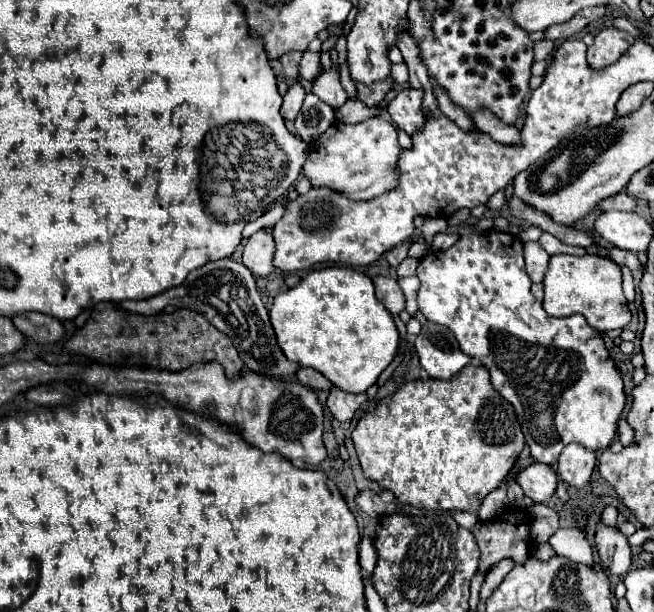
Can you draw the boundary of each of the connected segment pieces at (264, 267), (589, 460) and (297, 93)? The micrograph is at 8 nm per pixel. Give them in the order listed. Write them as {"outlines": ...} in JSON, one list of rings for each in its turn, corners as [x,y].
{"outlines":[[[[260,229],[246,241],[242,263],[252,271],[254,277],[270,277],[274,271],[272,257],[274,257],[274,237],[270,231]]],[[[568,445],[558,461],[560,477],[572,487],[584,487],[596,467],[596,453],[584,449],[582,445]]],[[[294,83],[294,85],[290,85],[290,89],[288,89],[288,93],[284,95],[284,103],[282,103],[282,109],[280,109],[280,113],[282,113],[282,117],[286,119],[286,121],[294,121],[296,119],[296,113],[300,111],[300,105],[302,105],[302,101],[304,101],[304,87],[300,85],[300,83]]]]}

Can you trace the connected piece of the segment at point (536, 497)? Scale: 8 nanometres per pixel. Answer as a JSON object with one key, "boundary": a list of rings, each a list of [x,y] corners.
{"boundary":[[[532,463],[518,477],[518,485],[524,489],[524,495],[534,503],[546,503],[556,491],[558,477],[556,471],[544,463]]]}

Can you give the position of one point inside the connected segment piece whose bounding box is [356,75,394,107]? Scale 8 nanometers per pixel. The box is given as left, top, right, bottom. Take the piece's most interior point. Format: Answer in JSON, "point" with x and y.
{"point":[370,94]}

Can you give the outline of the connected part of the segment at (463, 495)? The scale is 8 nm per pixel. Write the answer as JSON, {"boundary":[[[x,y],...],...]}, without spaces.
{"boundary":[[[472,363],[450,381],[420,379],[402,385],[390,399],[384,397],[374,413],[368,413],[358,421],[352,441],[364,475],[392,491],[396,501],[418,509],[472,513],[478,513],[484,497],[510,473],[526,445],[514,407],[492,389],[490,373]]]}

